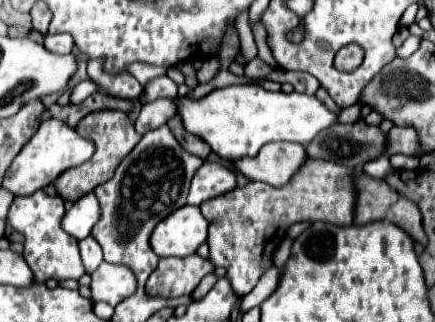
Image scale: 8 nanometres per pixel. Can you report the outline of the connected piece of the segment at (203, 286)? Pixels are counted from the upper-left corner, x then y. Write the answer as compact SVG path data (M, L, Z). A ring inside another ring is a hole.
M215 272L207 274L207 276L201 280L201 284L195 288L195 292L191 294L191 298L193 298L193 300L201 300L201 298L211 290L211 286L213 286L217 280L219 280L219 276L217 276Z

